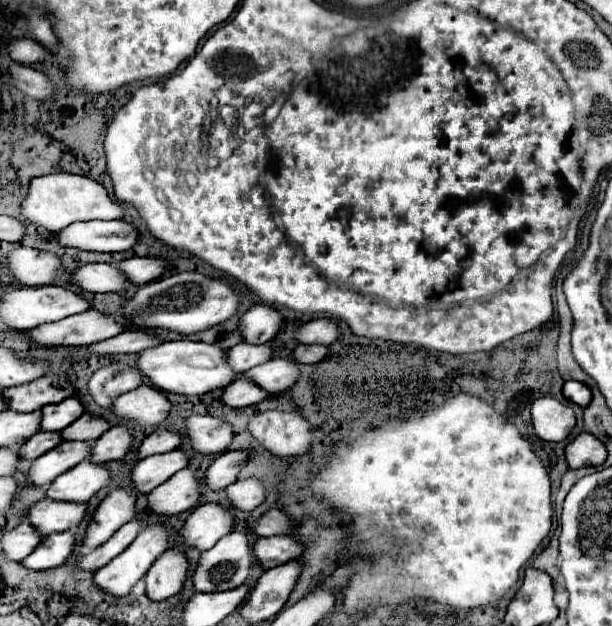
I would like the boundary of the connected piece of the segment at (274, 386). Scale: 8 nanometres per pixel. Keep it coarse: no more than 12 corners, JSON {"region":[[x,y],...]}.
{"region":[[291,358],[263,362],[235,378],[249,378],[277,394],[297,382],[299,366]]}

